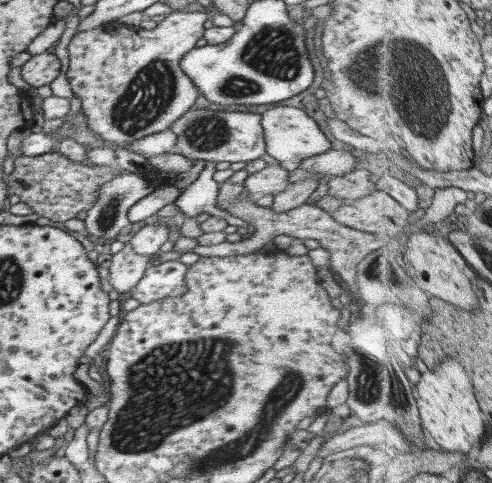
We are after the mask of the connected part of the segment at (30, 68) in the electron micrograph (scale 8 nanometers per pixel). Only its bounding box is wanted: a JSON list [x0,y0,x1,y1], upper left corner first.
[20,54,60,87]

